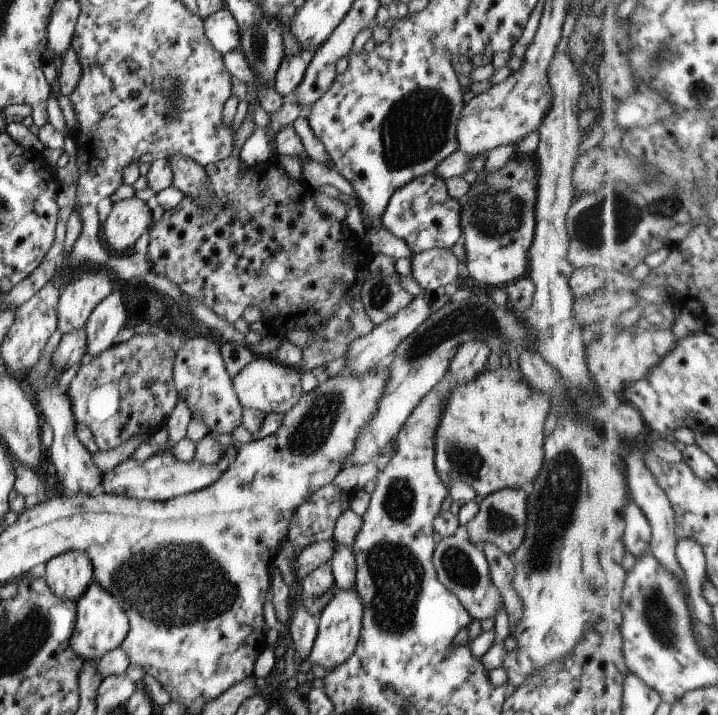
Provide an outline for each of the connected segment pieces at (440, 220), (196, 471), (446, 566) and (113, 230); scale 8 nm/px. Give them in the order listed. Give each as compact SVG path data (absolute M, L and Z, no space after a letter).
M434 172L428 173L396 189L382 215L381 227L402 238L412 255L430 249L450 249L462 241L460 207L459 200L450 198L445 180Z
M172 441L166 442L164 446L160 445L156 454L152 454L150 458L143 461L131 457L119 463L110 472L103 473L100 491L106 494L122 494L128 498L138 498L138 500L164 502L170 498L198 492L214 484L233 465L238 456L238 448L230 444L225 446L222 458L214 464L204 464L196 459L182 462L174 456L174 445Z
M463 525L458 527L454 536L441 539L435 546L433 565L440 582L460 599L462 606L472 618L477 621L495 618L504 601L498 588L493 583L490 564L486 560L482 546L470 542Z
M136 196L114 203L103 224L108 244L118 252L136 244L153 224L151 209L151 203Z

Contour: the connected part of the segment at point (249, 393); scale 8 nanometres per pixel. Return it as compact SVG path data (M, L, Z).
M255 359L232 380L234 392L243 409L256 409L264 414L288 412L302 398L302 371L296 366L284 365L277 359Z

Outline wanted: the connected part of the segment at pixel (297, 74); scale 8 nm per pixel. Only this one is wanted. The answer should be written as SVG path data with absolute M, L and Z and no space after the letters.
M286 54L278 67L273 84L274 90L290 100L305 77L306 66L307 62L304 62L300 55Z

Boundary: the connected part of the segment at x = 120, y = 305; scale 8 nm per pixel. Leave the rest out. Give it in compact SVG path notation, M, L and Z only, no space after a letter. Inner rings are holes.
M116 288L102 302L94 308L85 326L86 359L94 360L96 356L104 354L112 345L114 345L114 336L122 330L126 324L126 308L120 290Z

